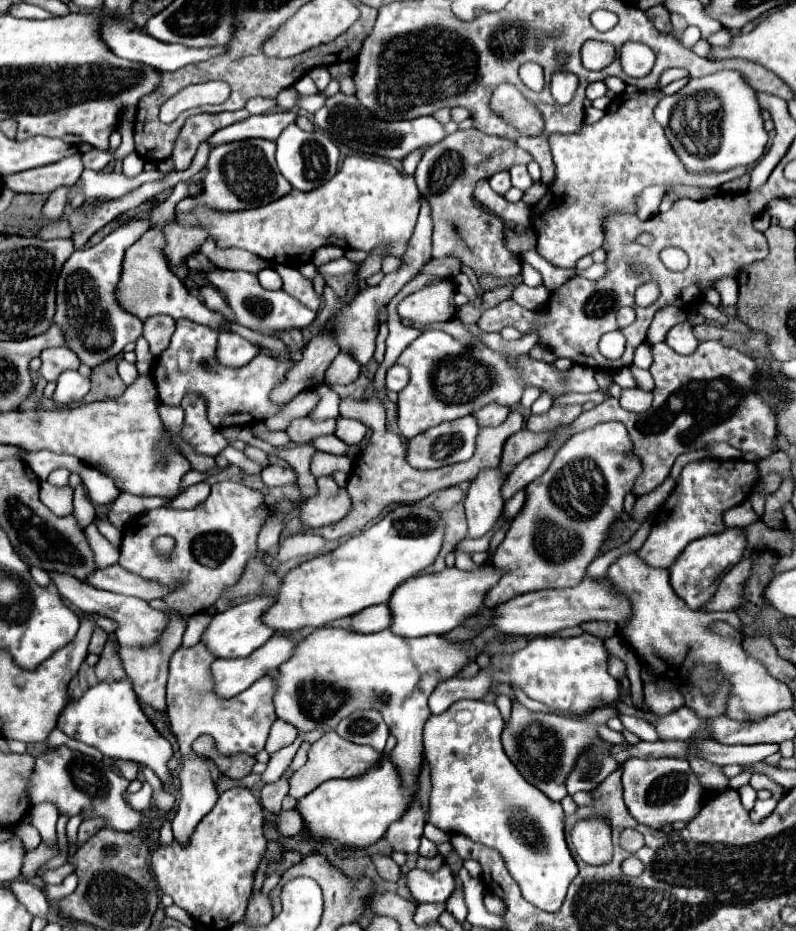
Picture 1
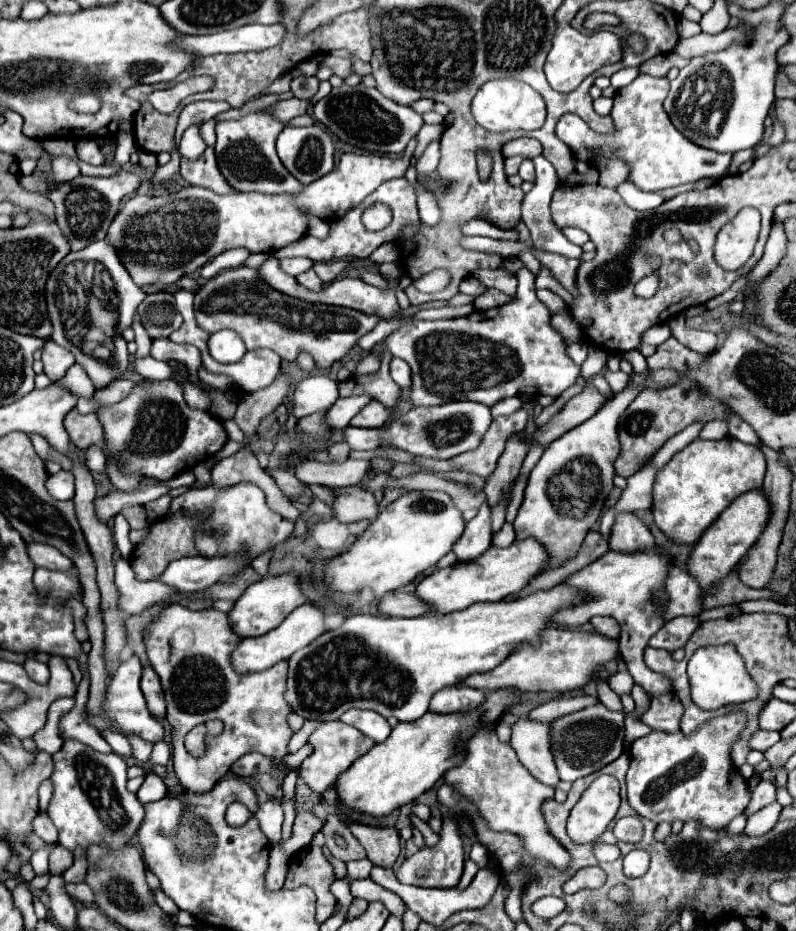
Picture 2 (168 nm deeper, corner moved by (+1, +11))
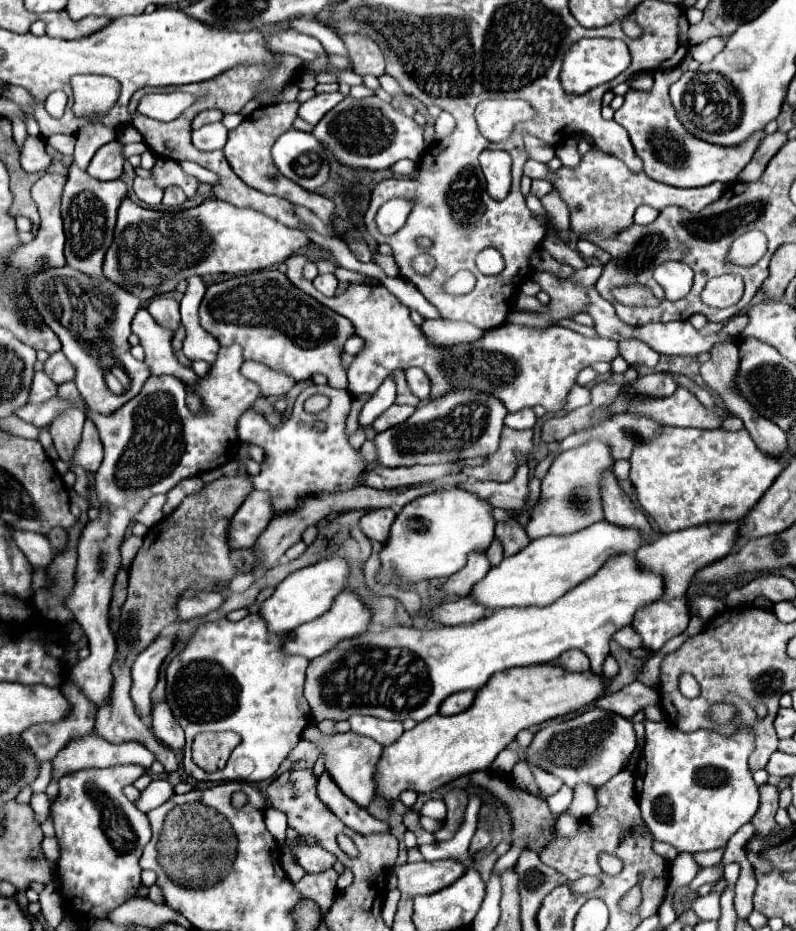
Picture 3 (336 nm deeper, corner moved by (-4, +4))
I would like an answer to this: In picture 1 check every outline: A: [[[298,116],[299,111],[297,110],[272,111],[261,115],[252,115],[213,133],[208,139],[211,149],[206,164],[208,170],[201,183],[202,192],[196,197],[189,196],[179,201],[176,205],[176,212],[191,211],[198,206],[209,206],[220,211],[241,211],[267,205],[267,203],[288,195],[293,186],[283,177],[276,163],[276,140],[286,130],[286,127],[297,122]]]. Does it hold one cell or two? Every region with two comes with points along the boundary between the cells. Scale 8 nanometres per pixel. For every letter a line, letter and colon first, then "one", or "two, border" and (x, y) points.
A: two, border (275, 141), (251, 137), (222, 142), (211, 148)

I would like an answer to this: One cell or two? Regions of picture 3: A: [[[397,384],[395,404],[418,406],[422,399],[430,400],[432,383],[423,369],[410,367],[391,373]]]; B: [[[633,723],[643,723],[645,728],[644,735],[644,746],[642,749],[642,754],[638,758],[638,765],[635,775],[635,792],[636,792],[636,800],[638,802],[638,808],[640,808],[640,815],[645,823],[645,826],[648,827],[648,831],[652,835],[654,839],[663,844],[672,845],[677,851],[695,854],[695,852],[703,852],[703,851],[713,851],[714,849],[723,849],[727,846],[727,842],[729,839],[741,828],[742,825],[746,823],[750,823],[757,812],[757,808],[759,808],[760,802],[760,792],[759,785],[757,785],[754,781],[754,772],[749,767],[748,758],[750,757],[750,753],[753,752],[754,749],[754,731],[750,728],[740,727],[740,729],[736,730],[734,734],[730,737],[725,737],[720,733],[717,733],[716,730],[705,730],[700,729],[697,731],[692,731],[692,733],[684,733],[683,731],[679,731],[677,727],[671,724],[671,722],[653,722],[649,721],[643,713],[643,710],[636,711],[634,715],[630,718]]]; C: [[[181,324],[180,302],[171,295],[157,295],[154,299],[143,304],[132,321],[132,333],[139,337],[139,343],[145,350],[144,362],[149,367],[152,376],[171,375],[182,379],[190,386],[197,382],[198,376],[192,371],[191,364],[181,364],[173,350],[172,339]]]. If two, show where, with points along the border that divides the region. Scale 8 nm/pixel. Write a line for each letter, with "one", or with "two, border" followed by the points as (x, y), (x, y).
A: two, border (404, 370), (403, 374), (408, 387), (419, 400)
B: one
C: two, border (145, 304), (149, 314), (159, 324), (173, 332)

